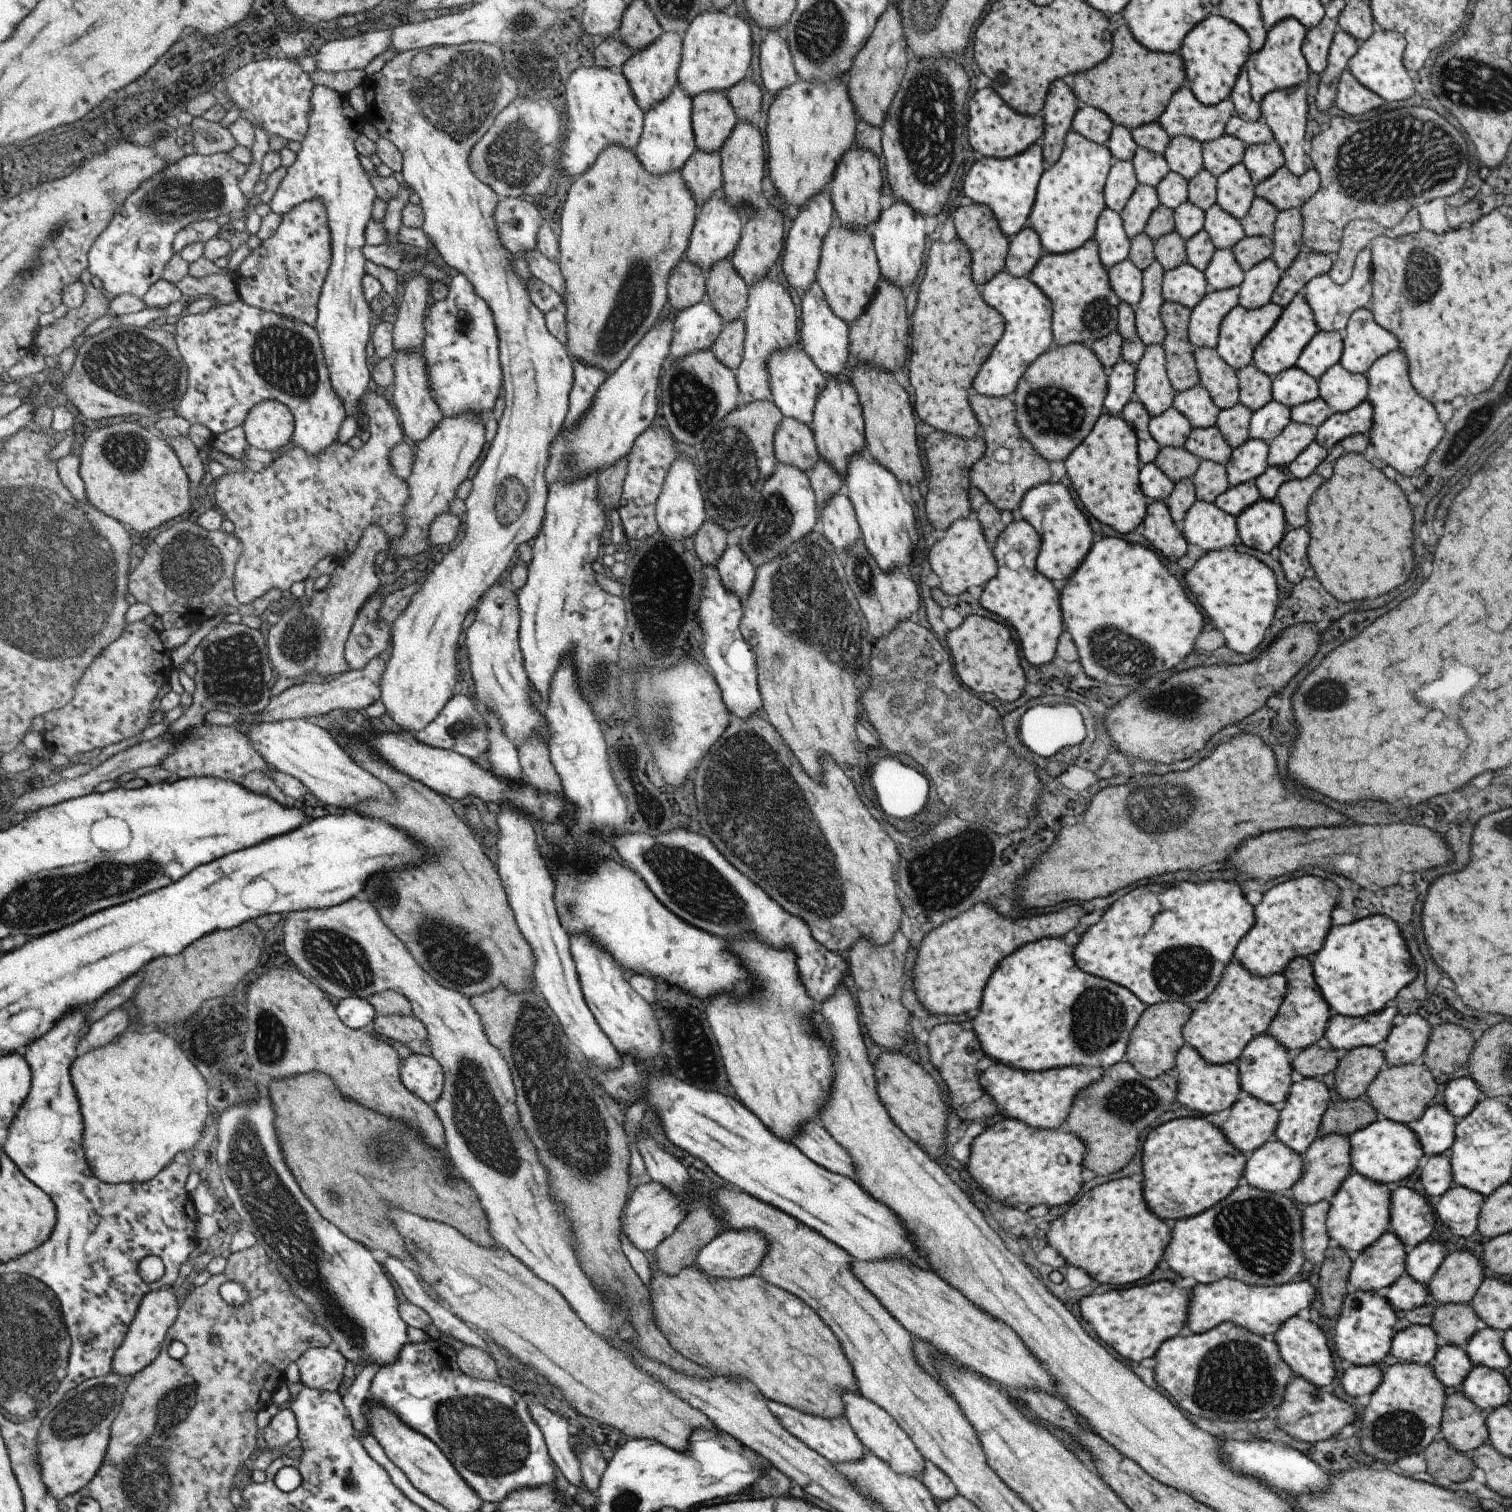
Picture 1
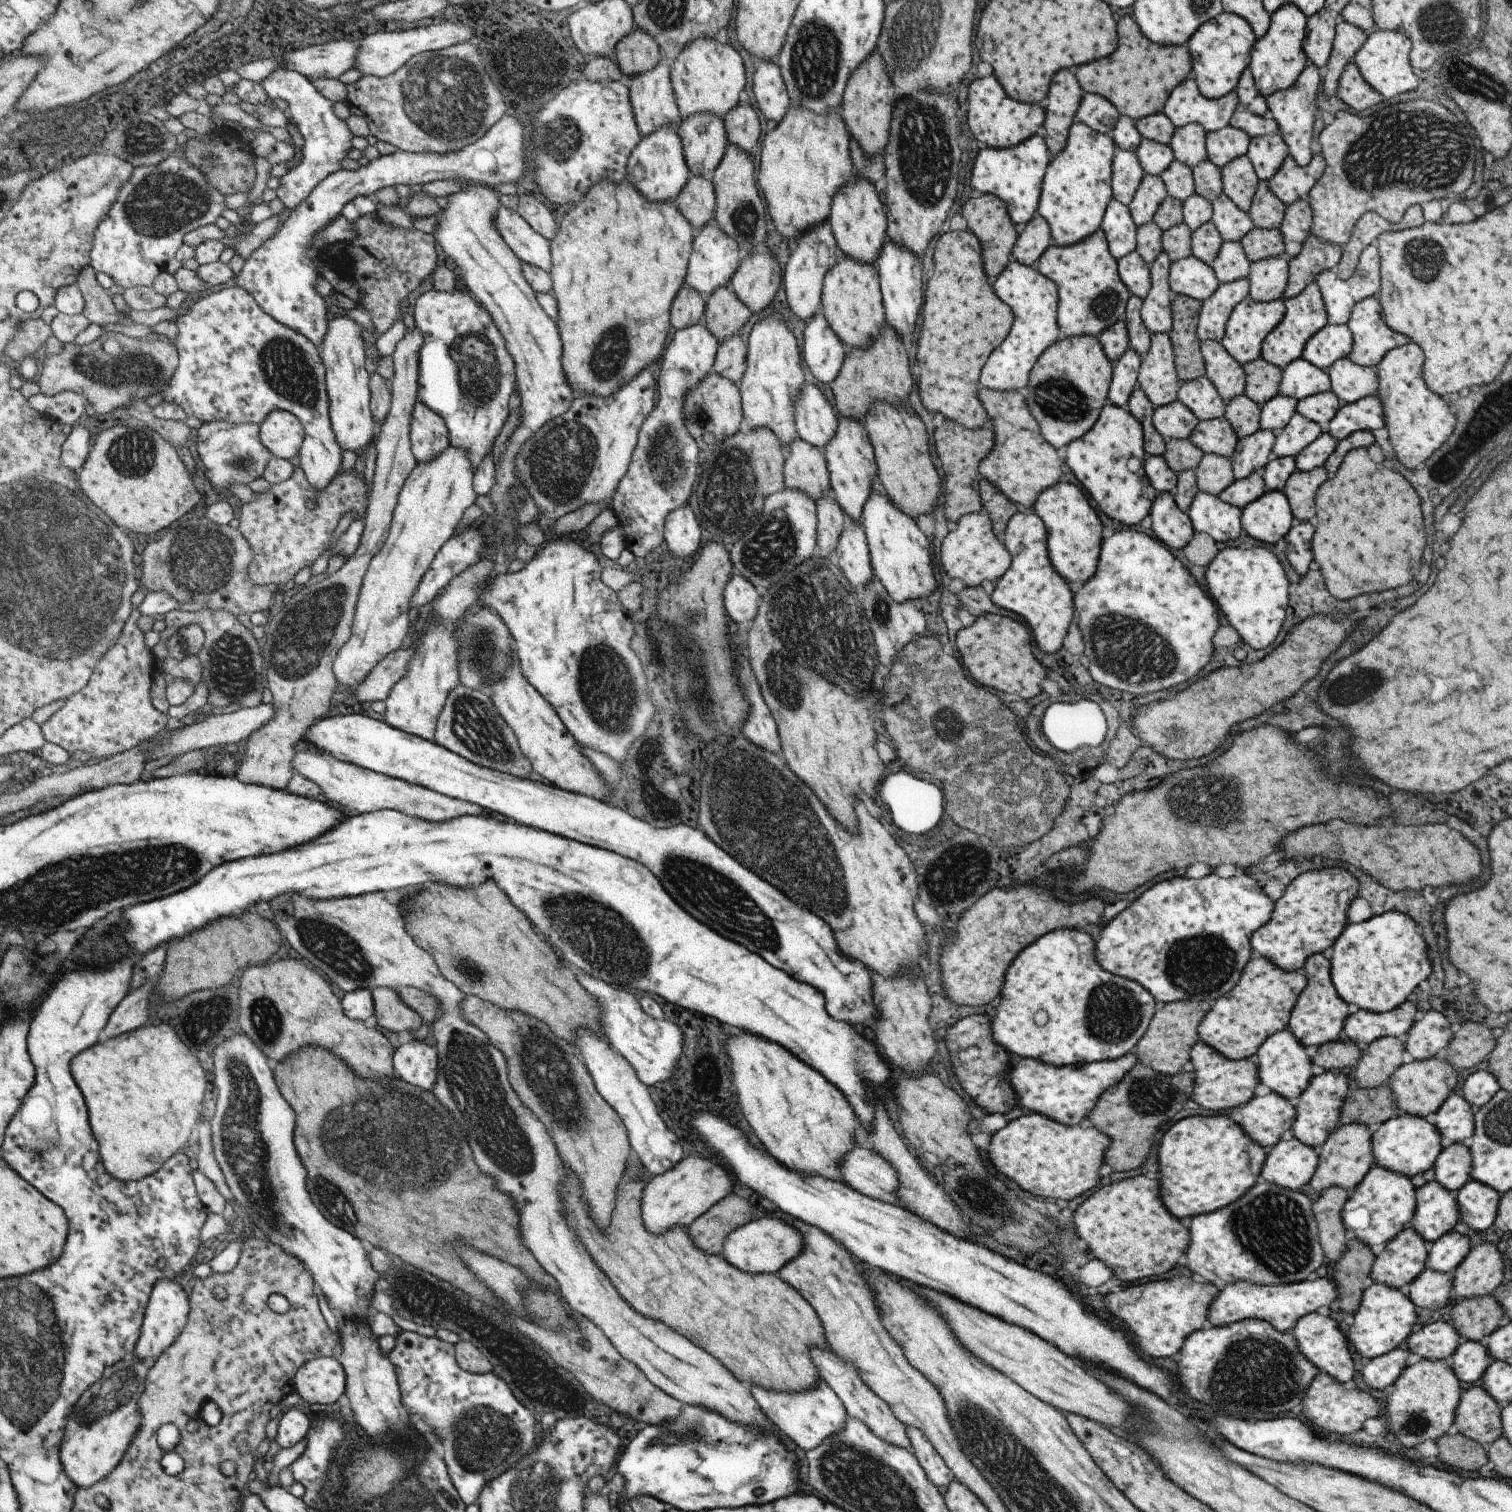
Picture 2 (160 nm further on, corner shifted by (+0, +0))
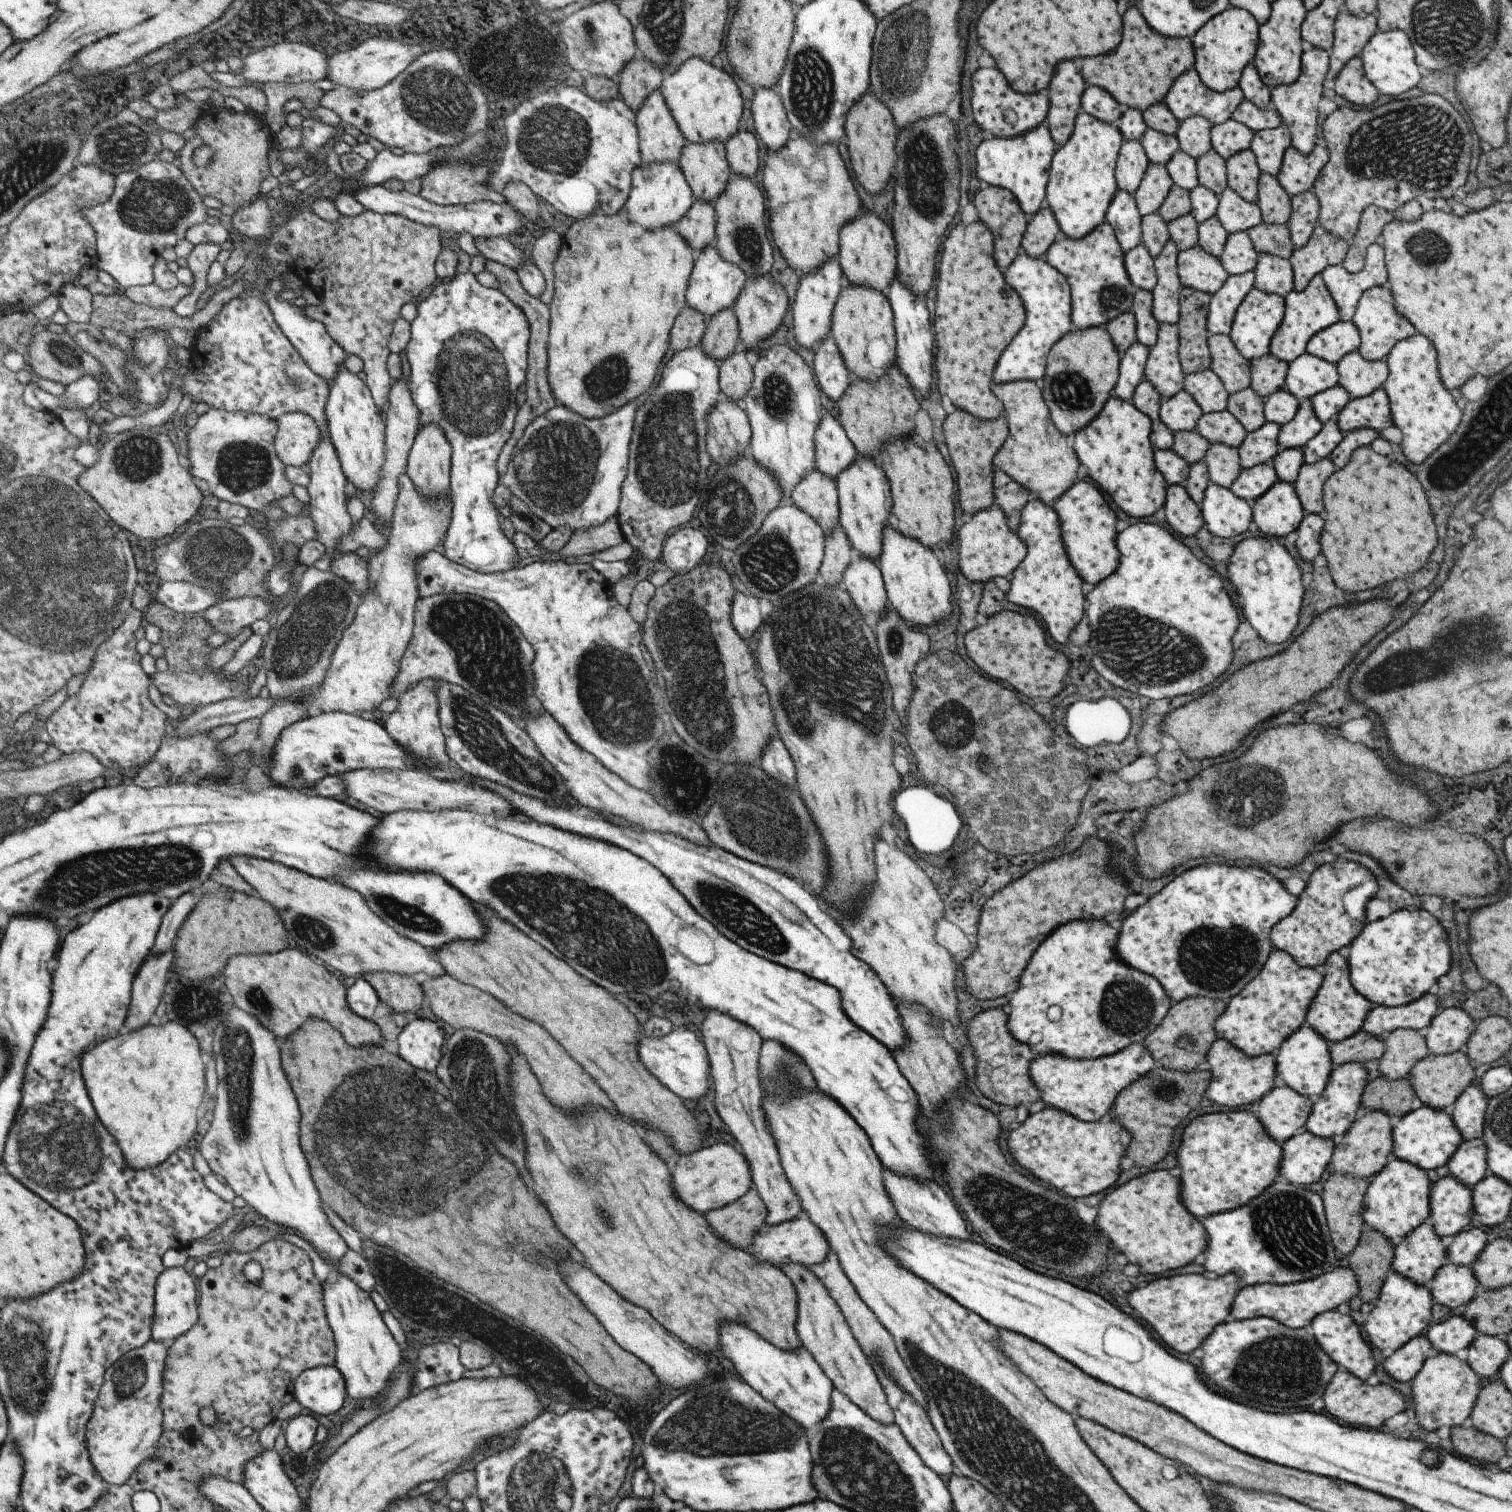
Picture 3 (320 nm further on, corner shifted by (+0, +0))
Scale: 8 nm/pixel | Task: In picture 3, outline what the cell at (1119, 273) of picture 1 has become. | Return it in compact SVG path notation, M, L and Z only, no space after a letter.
M1139 244L1124 253L1124 269L1136 289L1153 290L1156 285L1155 267L1150 252Z

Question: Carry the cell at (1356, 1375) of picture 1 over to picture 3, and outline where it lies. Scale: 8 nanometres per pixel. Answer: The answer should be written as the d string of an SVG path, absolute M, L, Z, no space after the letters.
M1425 1334L1411 1338L1396 1351L1387 1353L1383 1362L1384 1371L1399 1382L1411 1381L1423 1366L1425 1352L1431 1347L1431 1341Z

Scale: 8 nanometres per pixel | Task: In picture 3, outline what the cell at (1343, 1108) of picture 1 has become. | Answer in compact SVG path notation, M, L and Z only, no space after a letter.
M1379 1075L1366 1082L1360 1098L1361 1112L1383 1111L1392 1122L1421 1105L1423 1104L1417 1099L1409 1077L1387 1080L1383 1075Z

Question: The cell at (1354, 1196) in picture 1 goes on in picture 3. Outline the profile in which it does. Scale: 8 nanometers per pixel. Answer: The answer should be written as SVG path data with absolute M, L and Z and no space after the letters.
M1397 1158L1389 1159L1386 1166L1369 1178L1362 1200L1362 1219L1367 1227L1380 1232L1389 1240L1406 1236L1420 1224L1427 1222L1430 1214L1431 1182L1425 1170Z

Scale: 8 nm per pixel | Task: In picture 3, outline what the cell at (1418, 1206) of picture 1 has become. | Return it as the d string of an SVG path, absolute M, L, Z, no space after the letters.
M1451 1174L1436 1178L1430 1188L1430 1214L1427 1218L1435 1234L1447 1241L1461 1232L1473 1217L1472 1189Z

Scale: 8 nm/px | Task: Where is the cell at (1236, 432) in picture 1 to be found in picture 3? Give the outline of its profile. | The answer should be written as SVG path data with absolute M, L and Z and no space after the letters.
M1251 387L1231 393L1226 400L1226 409L1246 428L1246 432L1257 430L1265 423L1264 399Z

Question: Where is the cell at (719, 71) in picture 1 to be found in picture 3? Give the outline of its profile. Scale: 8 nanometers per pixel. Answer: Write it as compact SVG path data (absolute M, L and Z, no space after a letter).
M692 57L673 74L663 77L658 91L687 143L724 143L738 132L737 124L743 110L741 96L733 78L723 70L714 68L712 64Z

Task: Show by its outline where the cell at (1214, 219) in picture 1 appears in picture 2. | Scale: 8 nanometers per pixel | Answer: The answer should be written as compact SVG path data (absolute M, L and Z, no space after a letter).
M1223 193L1210 203L1212 204L1212 215L1209 221L1215 225L1223 241L1239 241L1242 236L1245 236L1254 227L1248 213L1239 210Z

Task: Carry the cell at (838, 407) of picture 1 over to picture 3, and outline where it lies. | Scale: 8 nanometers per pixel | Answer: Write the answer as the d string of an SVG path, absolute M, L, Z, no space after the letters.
M859 456L835 478L838 496L838 524L845 533L856 556L877 562L882 543L882 530L888 526L887 516L892 509L888 480L878 462Z

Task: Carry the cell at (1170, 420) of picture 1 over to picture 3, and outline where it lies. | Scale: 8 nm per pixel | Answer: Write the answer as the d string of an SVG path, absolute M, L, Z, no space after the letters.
M1179 390L1171 398L1162 400L1158 408L1160 419L1172 430L1191 431L1204 412L1186 390Z

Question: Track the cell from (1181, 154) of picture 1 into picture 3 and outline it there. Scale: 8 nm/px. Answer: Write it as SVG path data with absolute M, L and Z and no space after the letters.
M1193 115L1182 120L1176 130L1178 148L1196 159L1212 148L1210 128L1212 124L1202 116Z

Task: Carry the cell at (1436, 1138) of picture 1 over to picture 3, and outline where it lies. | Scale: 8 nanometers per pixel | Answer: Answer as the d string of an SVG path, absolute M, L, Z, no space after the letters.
M1468 1085L1454 1100L1450 1117L1463 1141L1481 1139L1488 1098L1481 1087Z

